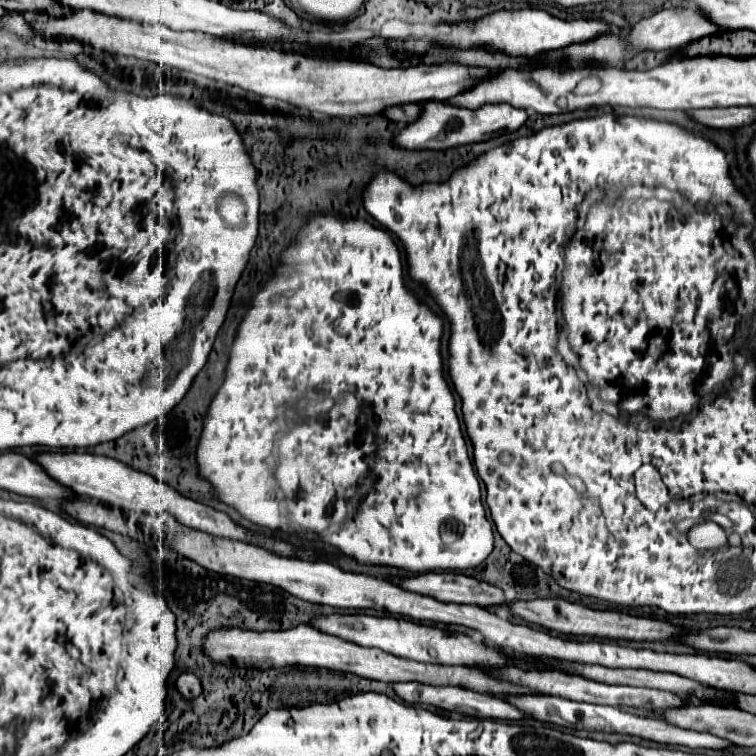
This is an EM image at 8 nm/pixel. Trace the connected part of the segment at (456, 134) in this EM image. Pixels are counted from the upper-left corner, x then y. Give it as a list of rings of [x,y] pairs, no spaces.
[[[432,102],[424,108],[422,116],[400,128],[396,134],[396,144],[408,150],[444,150],[444,148],[452,148],[452,146],[462,146],[462,144],[474,144],[474,142],[484,142],[494,138],[496,134],[504,132],[514,132],[518,130],[524,122],[526,122],[528,114],[526,110],[518,110],[510,104],[484,104],[476,110],[468,110],[462,106],[454,106],[454,104],[444,104],[444,102]]]

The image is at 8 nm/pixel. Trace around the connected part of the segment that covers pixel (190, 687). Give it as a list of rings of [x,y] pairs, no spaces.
[[[184,672],[178,676],[176,680],[176,688],[180,690],[180,694],[186,698],[186,700],[194,700],[202,694],[202,686],[200,686],[200,680],[190,674],[190,672]]]

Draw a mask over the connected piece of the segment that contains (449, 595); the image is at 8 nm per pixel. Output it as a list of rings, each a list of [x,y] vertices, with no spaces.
[[[428,572],[404,580],[396,578],[394,584],[400,584],[400,588],[410,592],[432,596],[440,602],[472,604],[480,608],[508,604],[508,598],[500,588],[458,572]]]

